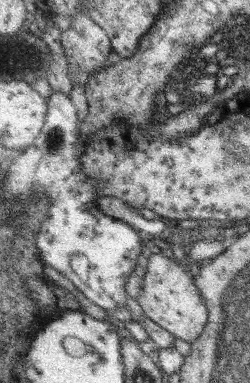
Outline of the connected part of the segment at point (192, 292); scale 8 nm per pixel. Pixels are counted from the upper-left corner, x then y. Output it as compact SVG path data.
M159 252L148 259L146 272L140 277L142 293L137 298L142 310L176 338L189 343L195 342L208 325L208 306L195 283L195 268L187 266L185 262L175 262Z

